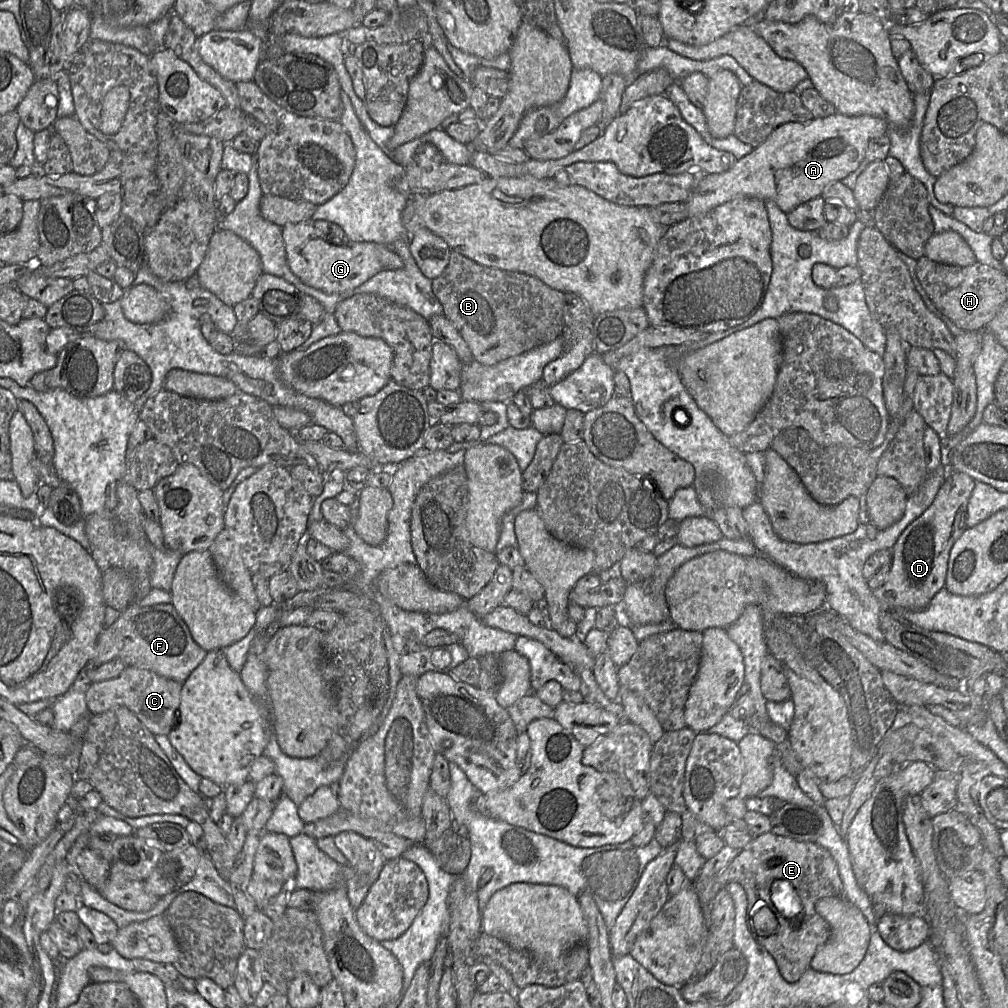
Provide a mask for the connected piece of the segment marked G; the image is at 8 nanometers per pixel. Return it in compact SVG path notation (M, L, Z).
M310 220L298 223L287 223L282 226L282 237L285 244L287 262L291 271L308 286L326 293L348 292L366 282L383 268L380 263L379 250L388 248L375 242L356 242L349 240L345 243L333 243L318 231Z

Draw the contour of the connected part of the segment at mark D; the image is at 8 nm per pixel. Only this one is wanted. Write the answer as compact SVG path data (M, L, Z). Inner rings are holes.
M952 472L941 484L932 504L901 533L892 547L892 566L886 582L872 590L883 609L920 610L928 606L934 595L944 588L949 554L956 540L967 529L968 501L975 486L975 480L963 472Z

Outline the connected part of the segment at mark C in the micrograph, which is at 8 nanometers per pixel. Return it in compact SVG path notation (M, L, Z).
M128 666L116 678L90 683L85 690L88 711L101 714L114 707L124 706L133 712L154 735L168 735L177 720L182 684L145 669Z

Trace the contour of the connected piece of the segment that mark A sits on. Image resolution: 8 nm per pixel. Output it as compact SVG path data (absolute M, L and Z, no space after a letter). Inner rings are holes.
M836 112L829 117L812 119L807 123L789 122L776 128L767 140L751 153L737 160L731 169L720 174L703 174L685 202L688 217L700 216L736 197L754 197L773 201L788 214L798 205L821 196L832 183L842 181L863 161L869 142L887 135L888 123L879 117L846 116Z

